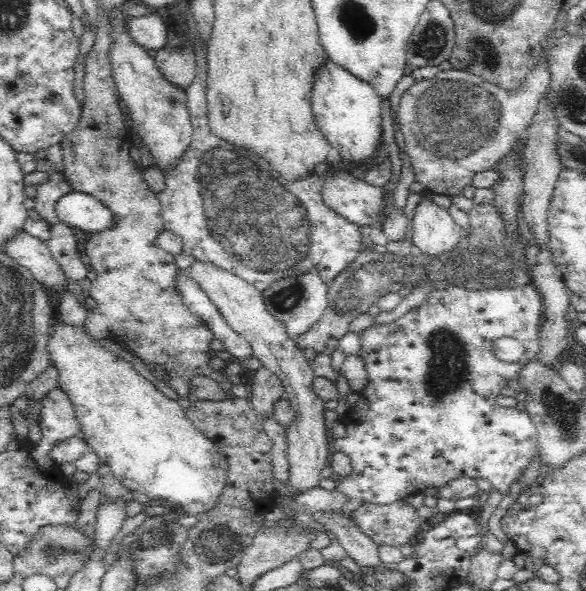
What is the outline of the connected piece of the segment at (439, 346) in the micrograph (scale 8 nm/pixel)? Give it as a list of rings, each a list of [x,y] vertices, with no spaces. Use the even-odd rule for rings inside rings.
[[[531,284],[521,285],[521,287],[509,287],[503,289],[496,285],[491,287],[479,287],[479,289],[467,289],[457,286],[449,286],[449,291],[432,290],[425,300],[423,305],[416,307],[413,311],[408,311],[405,315],[399,317],[389,323],[389,325],[381,325],[381,327],[369,327],[358,335],[360,342],[360,353],[358,354],[365,361],[365,368],[369,371],[369,385],[363,389],[363,395],[358,398],[353,398],[351,408],[344,416],[345,425],[347,425],[347,435],[343,439],[331,439],[333,447],[337,451],[343,451],[346,457],[351,457],[353,461],[353,471],[359,475],[349,475],[343,477],[343,481],[337,485],[335,492],[325,491],[318,488],[308,490],[301,494],[292,494],[291,498],[287,496],[281,497],[283,508],[289,509],[293,515],[306,513],[308,515],[318,516],[325,509],[342,509],[343,503],[347,497],[349,499],[362,499],[364,503],[374,503],[375,505],[389,505],[396,501],[401,501],[409,495],[418,492],[423,492],[429,487],[441,488],[443,485],[448,485],[455,479],[467,477],[479,479],[485,477],[493,483],[495,490],[501,491],[503,495],[507,494],[509,485],[517,479],[519,471],[526,469],[527,465],[535,453],[538,452],[538,431],[532,423],[527,411],[521,411],[516,407],[506,408],[501,407],[496,403],[497,396],[500,395],[501,389],[508,387],[509,381],[515,379],[519,371],[526,367],[527,363],[534,358],[540,351],[539,331],[542,317],[541,295],[535,291]],[[503,337],[510,337],[524,344],[525,347],[525,363],[501,363],[495,353],[486,353],[493,351],[493,341]]]

